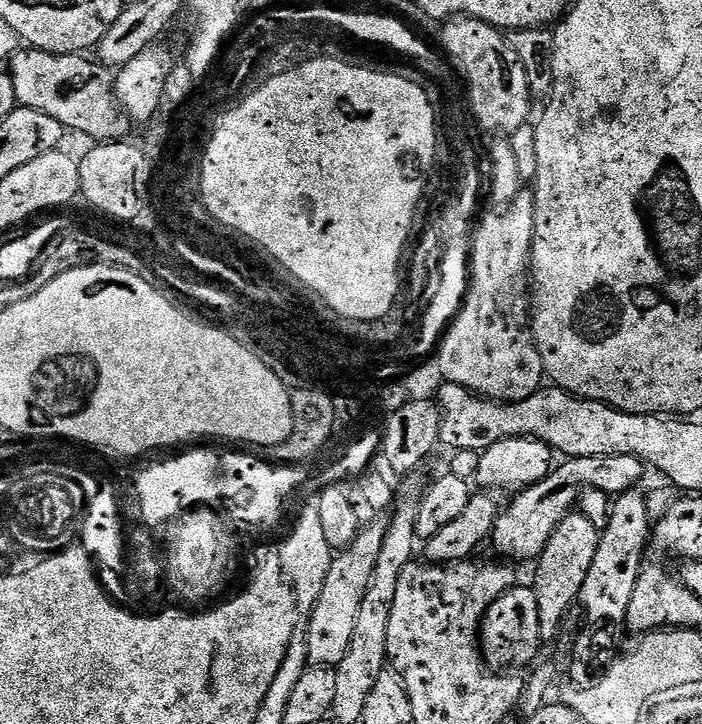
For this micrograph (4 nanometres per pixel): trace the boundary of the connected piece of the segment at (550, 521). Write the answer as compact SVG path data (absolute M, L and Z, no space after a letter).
M590 454L590 458L574 456L564 458L553 467L542 482L530 485L513 495L512 505L507 505L492 529L490 544L509 561L535 561L542 554L546 542L550 542L550 534L571 516L577 507L580 491L585 486L604 491L609 498L620 496L623 492L631 492L646 473L646 466L638 458L630 454Z

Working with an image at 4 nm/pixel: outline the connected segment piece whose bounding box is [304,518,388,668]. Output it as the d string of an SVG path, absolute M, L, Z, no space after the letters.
M373 519L361 527L350 546L339 549L333 555L330 574L326 574L326 586L322 586L322 594L307 617L308 632L306 631L304 641L309 665L335 668L342 662L342 658L346 658L350 638L354 636L354 622L358 622L358 610L362 606L362 598L366 598L366 590L378 564L378 554L382 552L387 529L387 523L383 519Z

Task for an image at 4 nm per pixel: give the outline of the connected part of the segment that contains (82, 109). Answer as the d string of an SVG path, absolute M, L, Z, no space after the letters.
M21 46L6 62L6 71L14 84L19 107L42 110L50 114L69 133L81 132L92 142L120 142L134 127L127 112L120 106L114 91L113 69L88 61L84 54L57 56L41 48Z

